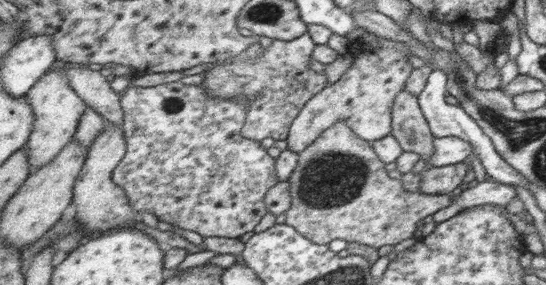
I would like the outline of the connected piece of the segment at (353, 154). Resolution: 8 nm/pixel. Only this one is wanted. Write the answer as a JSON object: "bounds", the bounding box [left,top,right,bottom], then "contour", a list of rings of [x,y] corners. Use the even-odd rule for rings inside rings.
{"bounds":[284,120,452,249],"contour":[[[344,120],[337,121],[313,144],[298,152],[297,163],[287,182],[290,184],[290,209],[285,213],[284,224],[303,230],[307,238],[323,245],[335,238],[376,249],[393,247],[399,242],[409,244],[416,238],[415,234],[419,234],[419,226],[424,225],[423,218],[452,202],[451,195],[421,194],[403,188],[401,182],[391,178],[391,170],[387,170],[387,163],[378,158],[371,142],[360,139]]]}

